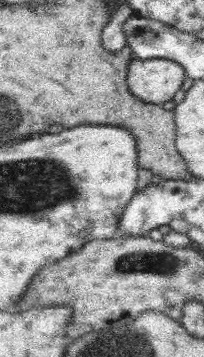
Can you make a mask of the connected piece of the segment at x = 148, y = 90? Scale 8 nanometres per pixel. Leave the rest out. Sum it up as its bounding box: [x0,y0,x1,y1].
[126,58,186,105]

